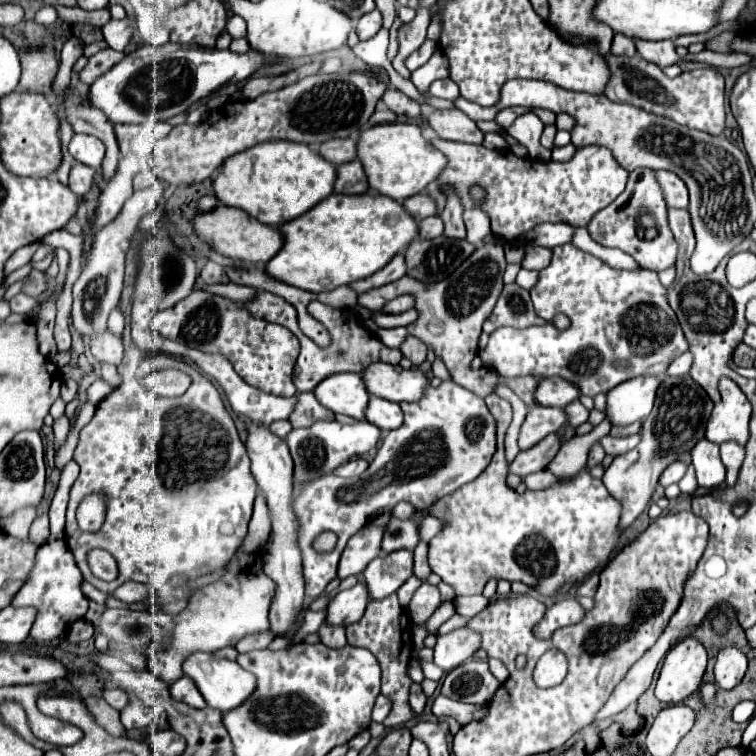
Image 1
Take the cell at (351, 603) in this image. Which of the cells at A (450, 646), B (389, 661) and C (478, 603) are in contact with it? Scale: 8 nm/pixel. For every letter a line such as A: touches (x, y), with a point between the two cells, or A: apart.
A: apart
B: touches (361, 616)
C: apart

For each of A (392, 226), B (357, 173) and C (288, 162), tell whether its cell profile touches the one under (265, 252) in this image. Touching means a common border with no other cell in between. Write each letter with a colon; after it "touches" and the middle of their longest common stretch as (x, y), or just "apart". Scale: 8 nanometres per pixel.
A: touches (282, 245)
B: apart
C: touches (250, 215)

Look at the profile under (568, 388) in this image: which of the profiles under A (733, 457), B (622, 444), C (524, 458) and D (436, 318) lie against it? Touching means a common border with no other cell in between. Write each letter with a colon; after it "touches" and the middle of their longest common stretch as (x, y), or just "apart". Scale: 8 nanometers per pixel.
A: apart
B: apart
C: apart
D: touches (535, 390)

